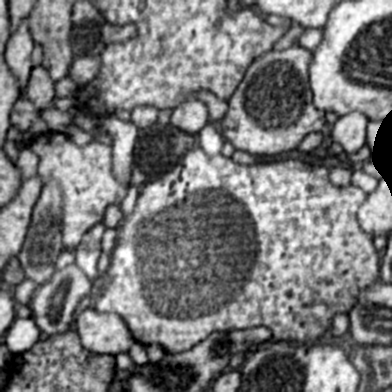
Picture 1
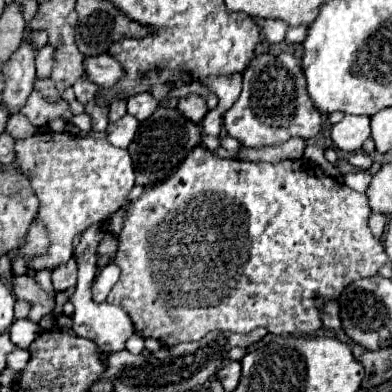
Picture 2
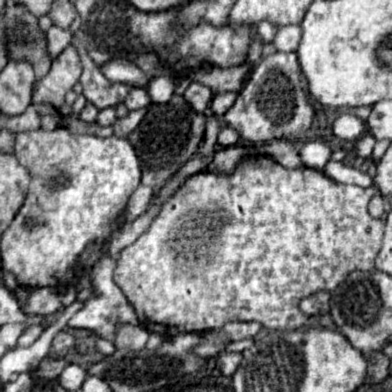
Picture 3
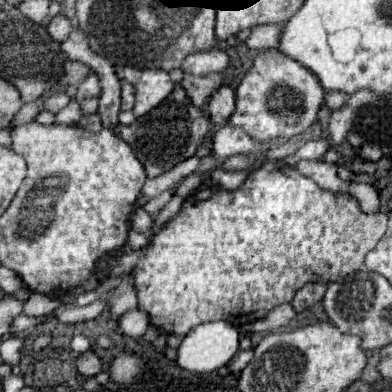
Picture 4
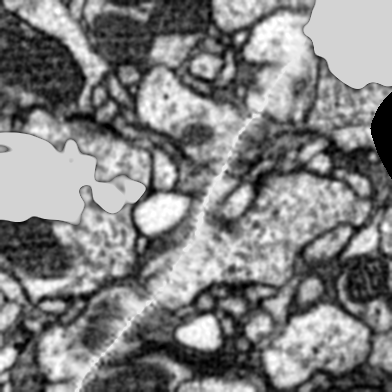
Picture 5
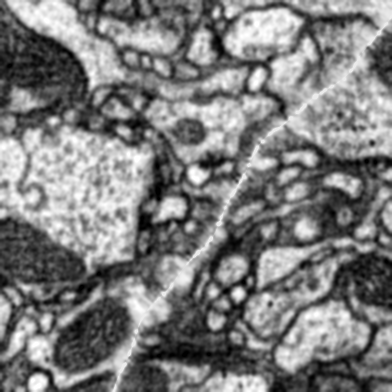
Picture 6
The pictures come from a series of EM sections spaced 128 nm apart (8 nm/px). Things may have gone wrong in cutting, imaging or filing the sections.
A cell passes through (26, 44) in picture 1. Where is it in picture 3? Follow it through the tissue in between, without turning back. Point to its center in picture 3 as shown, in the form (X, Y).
(12, 92)

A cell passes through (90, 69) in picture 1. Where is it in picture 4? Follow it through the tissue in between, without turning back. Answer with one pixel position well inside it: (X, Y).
(152, 88)

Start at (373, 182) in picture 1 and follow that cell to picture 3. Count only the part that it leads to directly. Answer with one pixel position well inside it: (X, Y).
(346, 175)

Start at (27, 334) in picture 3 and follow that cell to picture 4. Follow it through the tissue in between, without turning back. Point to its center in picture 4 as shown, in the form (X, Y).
(10, 349)

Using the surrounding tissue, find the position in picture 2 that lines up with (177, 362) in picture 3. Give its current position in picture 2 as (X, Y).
(179, 366)

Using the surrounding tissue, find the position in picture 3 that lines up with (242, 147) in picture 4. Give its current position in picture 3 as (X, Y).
(238, 143)

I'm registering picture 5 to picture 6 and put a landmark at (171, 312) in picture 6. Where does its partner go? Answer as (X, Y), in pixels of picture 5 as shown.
(174, 312)

